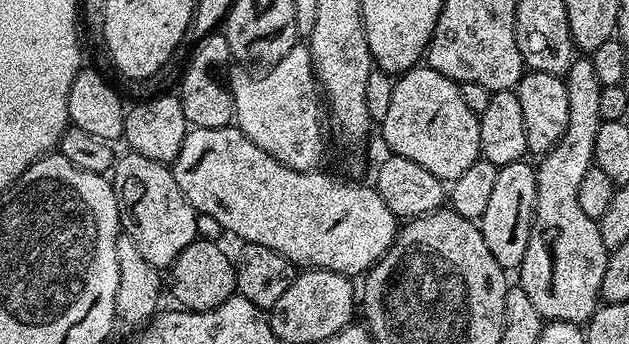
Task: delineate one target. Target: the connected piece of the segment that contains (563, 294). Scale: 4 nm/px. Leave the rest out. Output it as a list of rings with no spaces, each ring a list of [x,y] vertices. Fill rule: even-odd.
[[[589,55],[574,59],[563,75],[563,80],[567,87],[567,101],[571,103],[571,115],[567,119],[567,131],[559,139],[559,143],[551,152],[544,154],[540,158],[541,165],[536,166],[537,202],[533,212],[531,239],[527,239],[527,255],[523,255],[519,270],[519,287],[527,291],[531,303],[535,303],[535,311],[539,311],[545,321],[566,321],[584,326],[599,307],[603,271],[607,271],[607,259],[611,252],[603,243],[600,224],[579,207],[579,185],[587,171],[594,166],[595,135],[599,135],[602,123],[599,115],[599,95],[603,86],[599,83],[593,58]]]

